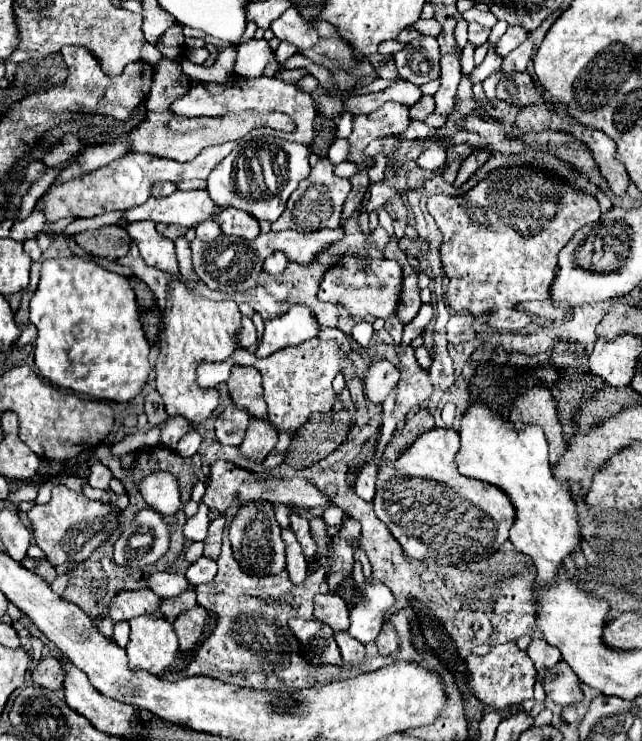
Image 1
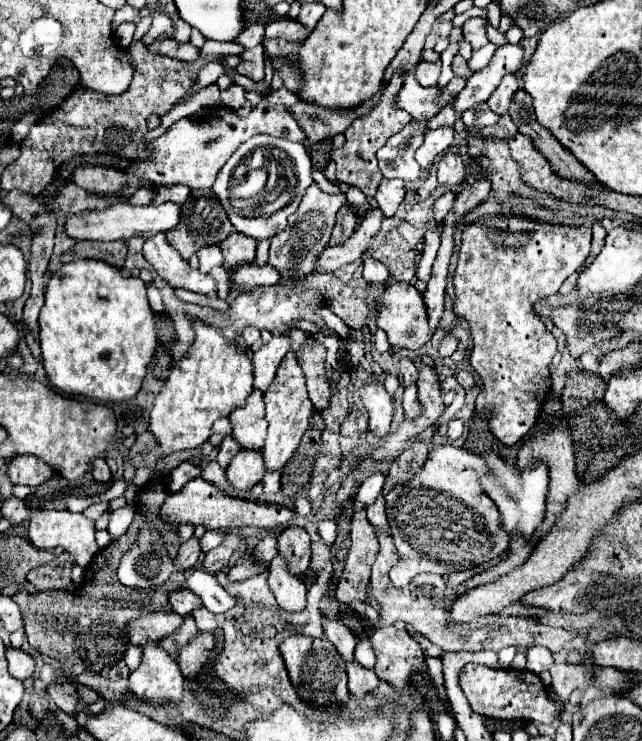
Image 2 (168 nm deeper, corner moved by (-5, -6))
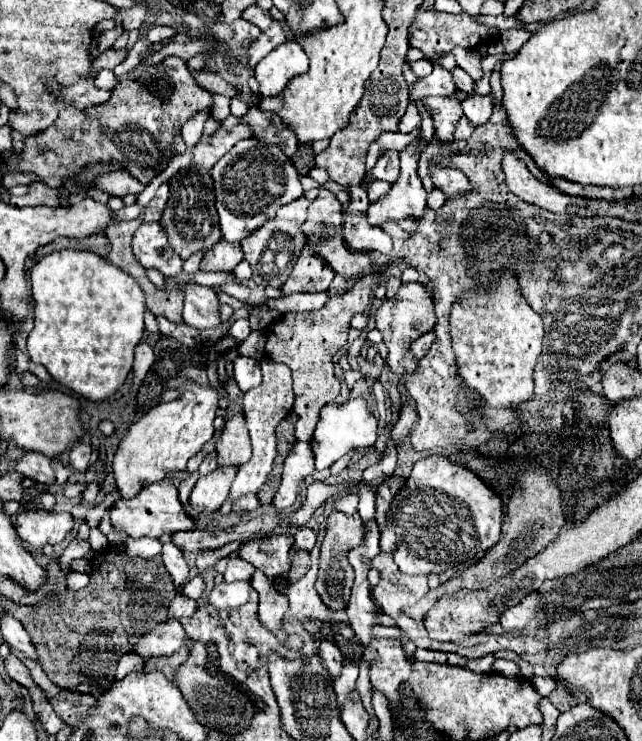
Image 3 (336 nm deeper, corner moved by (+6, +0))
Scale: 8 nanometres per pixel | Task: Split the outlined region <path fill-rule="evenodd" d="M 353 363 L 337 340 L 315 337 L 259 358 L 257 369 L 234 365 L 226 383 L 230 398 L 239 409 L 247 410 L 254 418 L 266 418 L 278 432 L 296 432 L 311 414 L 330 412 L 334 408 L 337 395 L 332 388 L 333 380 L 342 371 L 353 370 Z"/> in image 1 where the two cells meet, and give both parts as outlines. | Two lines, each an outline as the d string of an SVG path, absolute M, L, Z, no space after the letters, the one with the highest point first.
M319 337L279 350L267 358L259 358L257 370L262 377L264 398L268 404L267 421L278 432L296 432L311 414L330 412L337 396L332 388L333 380L342 371L353 370L353 363L337 340L321 340Z
M234 365L226 381L228 392L239 409L247 410L248 415L264 419L268 404L264 398L262 377L254 366Z

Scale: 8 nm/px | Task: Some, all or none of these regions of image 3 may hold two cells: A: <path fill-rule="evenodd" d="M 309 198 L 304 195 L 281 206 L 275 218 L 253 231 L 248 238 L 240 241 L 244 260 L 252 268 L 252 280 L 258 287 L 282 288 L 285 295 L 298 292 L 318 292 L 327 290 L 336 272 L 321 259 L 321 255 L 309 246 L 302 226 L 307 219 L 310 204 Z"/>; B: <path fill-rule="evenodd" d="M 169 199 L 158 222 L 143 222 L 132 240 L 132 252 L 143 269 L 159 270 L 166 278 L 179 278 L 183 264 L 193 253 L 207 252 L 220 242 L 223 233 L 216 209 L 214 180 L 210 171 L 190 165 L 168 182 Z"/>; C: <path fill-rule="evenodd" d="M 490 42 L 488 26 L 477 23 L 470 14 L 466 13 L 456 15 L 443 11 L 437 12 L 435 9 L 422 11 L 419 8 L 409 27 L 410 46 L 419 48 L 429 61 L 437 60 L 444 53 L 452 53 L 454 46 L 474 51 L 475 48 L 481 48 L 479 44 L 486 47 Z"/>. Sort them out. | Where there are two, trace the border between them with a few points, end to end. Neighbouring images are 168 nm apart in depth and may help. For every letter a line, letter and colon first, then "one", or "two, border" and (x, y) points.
A: two, border (307, 247), (300, 252), (282, 287)
B: two, border (159, 223), (166, 235), (168, 244), (183, 261)
C: one

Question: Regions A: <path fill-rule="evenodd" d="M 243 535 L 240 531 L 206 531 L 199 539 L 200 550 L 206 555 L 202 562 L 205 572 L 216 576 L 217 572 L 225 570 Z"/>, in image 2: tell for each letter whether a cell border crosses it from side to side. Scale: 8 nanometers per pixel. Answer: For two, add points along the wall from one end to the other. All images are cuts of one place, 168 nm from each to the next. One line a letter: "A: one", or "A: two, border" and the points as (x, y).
A: two, border (230, 532), (218, 544), (205, 554)

